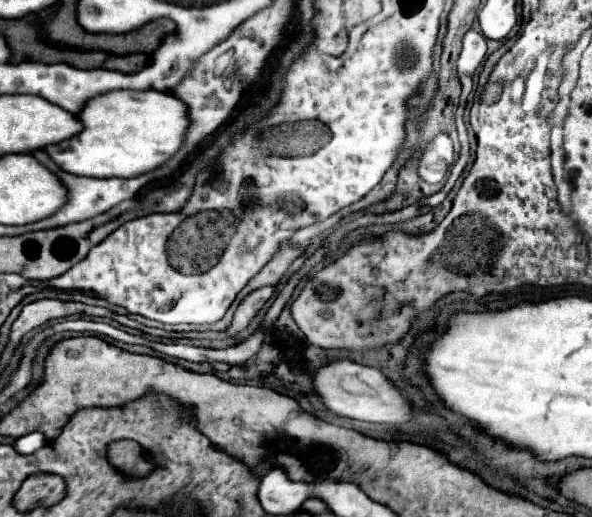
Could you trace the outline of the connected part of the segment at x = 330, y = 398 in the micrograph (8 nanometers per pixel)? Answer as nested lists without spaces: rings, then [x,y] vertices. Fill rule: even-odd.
[[[334,359],[318,367],[318,371],[314,371],[312,375],[312,389],[320,397],[324,407],[340,417],[350,417],[370,423],[388,423],[394,427],[412,417],[410,405],[402,399],[396,387],[378,369],[358,365],[350,359]]]

